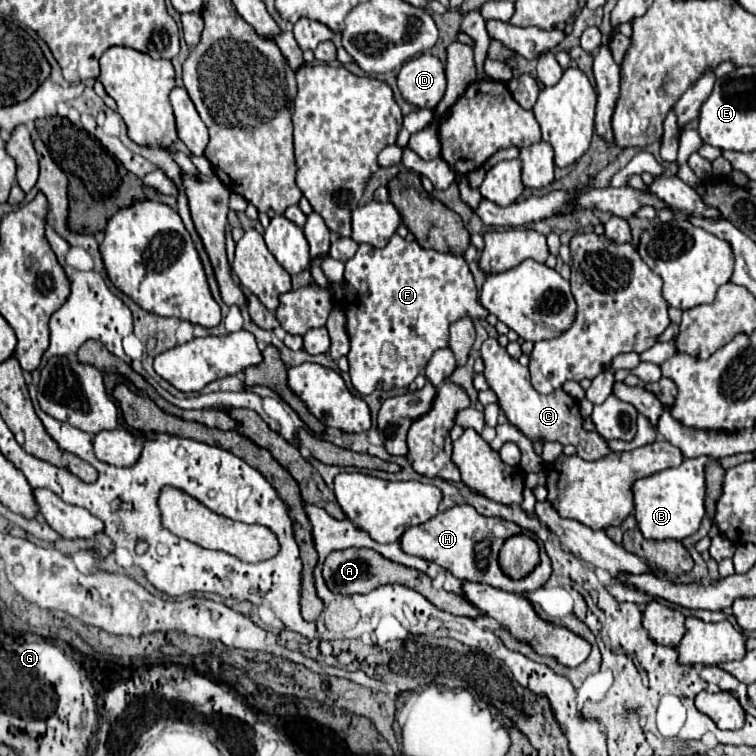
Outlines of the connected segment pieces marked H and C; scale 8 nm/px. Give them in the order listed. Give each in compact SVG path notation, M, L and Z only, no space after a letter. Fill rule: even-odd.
M463 504L463 506L453 506L453 508L445 510L445 512L439 512L435 518L431 518L425 524L409 528L399 538L399 546L407 554L413 554L413 556L419 556L423 560L431 560L431 562L443 566L445 570L449 570L459 580L489 584L493 588L499 588L499 590L505 590L505 592L513 592L513 594L527 594L527 592L533 592L533 590L541 588L549 580L549 576L551 576L551 560L543 550L541 552L541 562L539 562L539 566L535 568L533 574L529 574L529 576L525 576L521 580L507 578L501 572L499 564L497 564L497 554L499 554L501 544L509 536L519 534L519 532L521 532L521 528L517 524L507 522L507 520L499 520L499 518L481 516L481 514L477 514L477 510L473 506ZM497 524L505 526L505 536L497 536L495 534L495 526Z
M487 338L481 346L481 358L485 364L485 380L489 384L489 388L497 394L499 398L499 406L505 412L507 420L519 428L527 438L535 440L557 440L563 446L573 444L579 450L579 456L583 460L599 460L603 456L609 454L609 448L605 446L605 440L599 434L589 434L581 428L581 414L579 414L579 406L577 402L563 390L555 390L549 396L543 396L539 392L535 392L535 388L529 382L529 368L521 366L517 360L513 360L505 348L501 348L497 344L495 338Z

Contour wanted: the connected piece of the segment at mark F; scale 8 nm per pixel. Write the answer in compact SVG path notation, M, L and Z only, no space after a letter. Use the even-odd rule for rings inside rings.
M395 234L385 248L359 244L359 250L351 262L345 262L345 286L347 334L351 342L351 350L347 354L349 376L359 394L407 388L423 372L433 352L449 346L449 326L453 322L465 316L475 320L489 314L477 298L477 286L463 256L425 250L415 240L407 242L399 234Z

